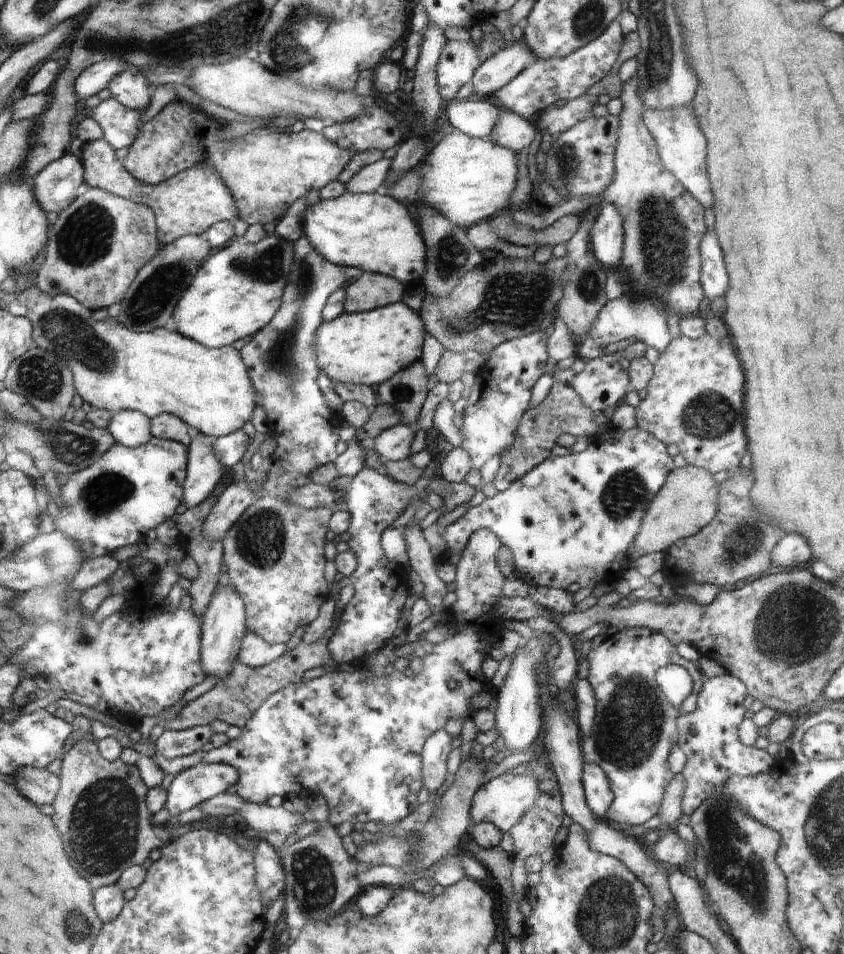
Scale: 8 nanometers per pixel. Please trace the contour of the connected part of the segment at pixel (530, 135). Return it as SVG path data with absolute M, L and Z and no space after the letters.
M501 108L496 126L492 128L490 136L486 136L486 140L520 154L520 150L524 150L526 146L532 144L534 136L537 134L533 121L522 118L512 110Z

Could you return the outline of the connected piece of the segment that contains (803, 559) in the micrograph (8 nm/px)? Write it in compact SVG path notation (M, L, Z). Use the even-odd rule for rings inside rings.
M786 534L784 538L778 540L776 548L773 548L770 554L772 564L778 568L807 567L812 552L808 542L800 534Z

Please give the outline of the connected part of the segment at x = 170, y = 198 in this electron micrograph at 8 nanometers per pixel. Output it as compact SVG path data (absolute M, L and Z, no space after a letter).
M106 139L84 143L81 148L81 163L84 171L83 179L92 188L99 188L140 203L151 208L155 214L156 226L158 227L158 240L162 245L178 240L187 234L199 235L206 232L213 224L220 221L234 223L239 216L236 210L236 202L223 178L218 176L214 166L206 160L200 164L193 164L189 169L183 170L157 185L144 184L136 180L125 165L116 157L113 145Z

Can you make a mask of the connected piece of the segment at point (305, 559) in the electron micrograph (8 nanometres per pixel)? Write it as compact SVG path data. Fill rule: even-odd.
M263 494L242 513L242 516L236 520L236 524L230 526L230 530L222 536L223 544L223 563L226 564L228 571L225 575L228 582L232 583L236 594L240 596L245 608L245 622L247 628L252 632L256 632L264 642L268 644L287 643L292 634L298 630L299 626L308 626L318 616L320 606L329 598L329 585L324 576L324 564L327 558L324 555L324 545L327 543L326 532L329 530L328 521L332 516L333 510L330 508L304 508L302 506L294 506L294 504L284 499L274 498L270 495Z

